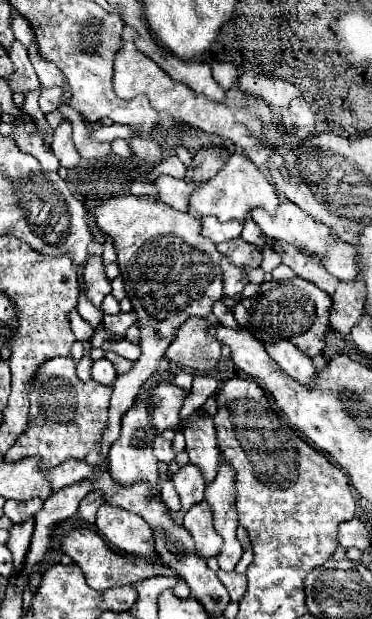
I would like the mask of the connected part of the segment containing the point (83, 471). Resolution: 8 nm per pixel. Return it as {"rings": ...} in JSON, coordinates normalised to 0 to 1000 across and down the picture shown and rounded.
{"rings":[[[185,742],[180,748],[164,748],[153,754],[126,758],[121,761],[121,771],[137,780],[142,793],[153,793],[153,790],[202,784],[202,780],[245,771],[250,761],[255,761],[250,751],[234,751],[228,745],[212,745],[212,742]]]}

